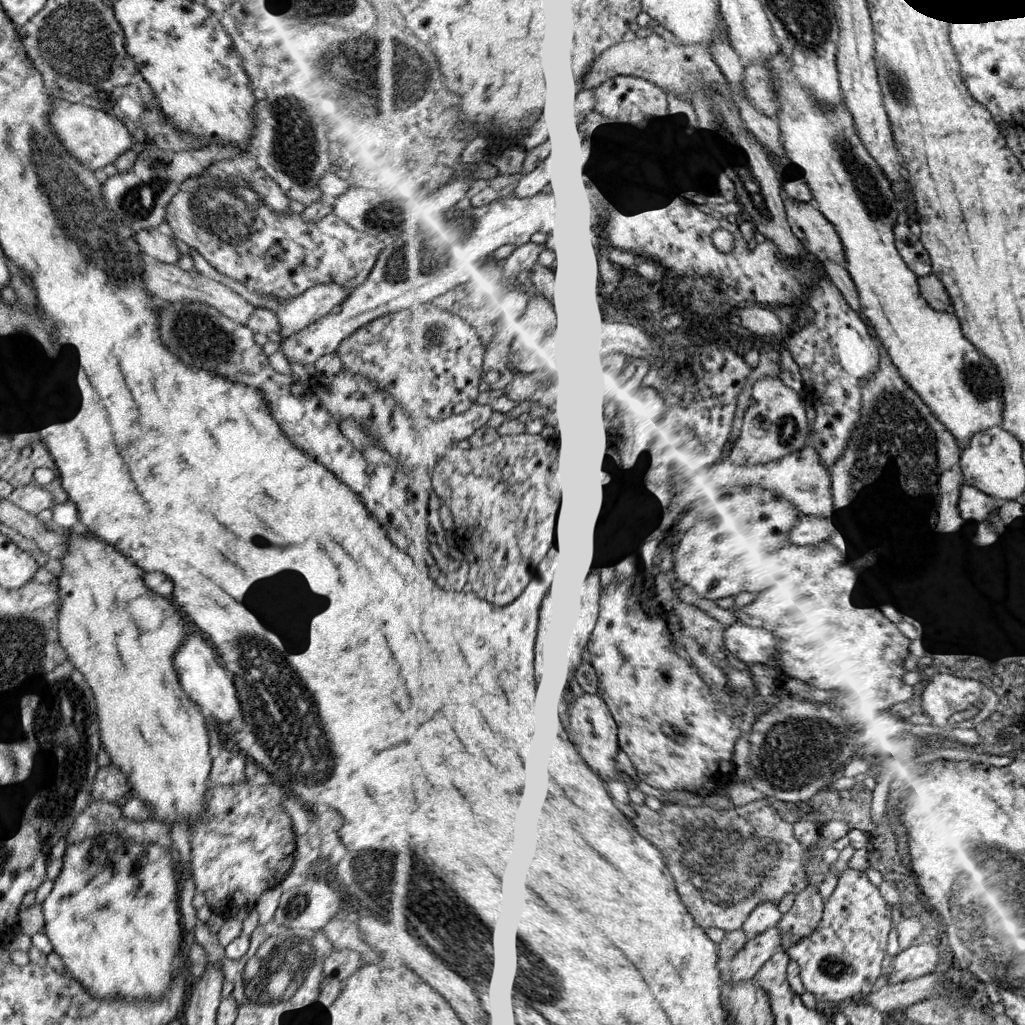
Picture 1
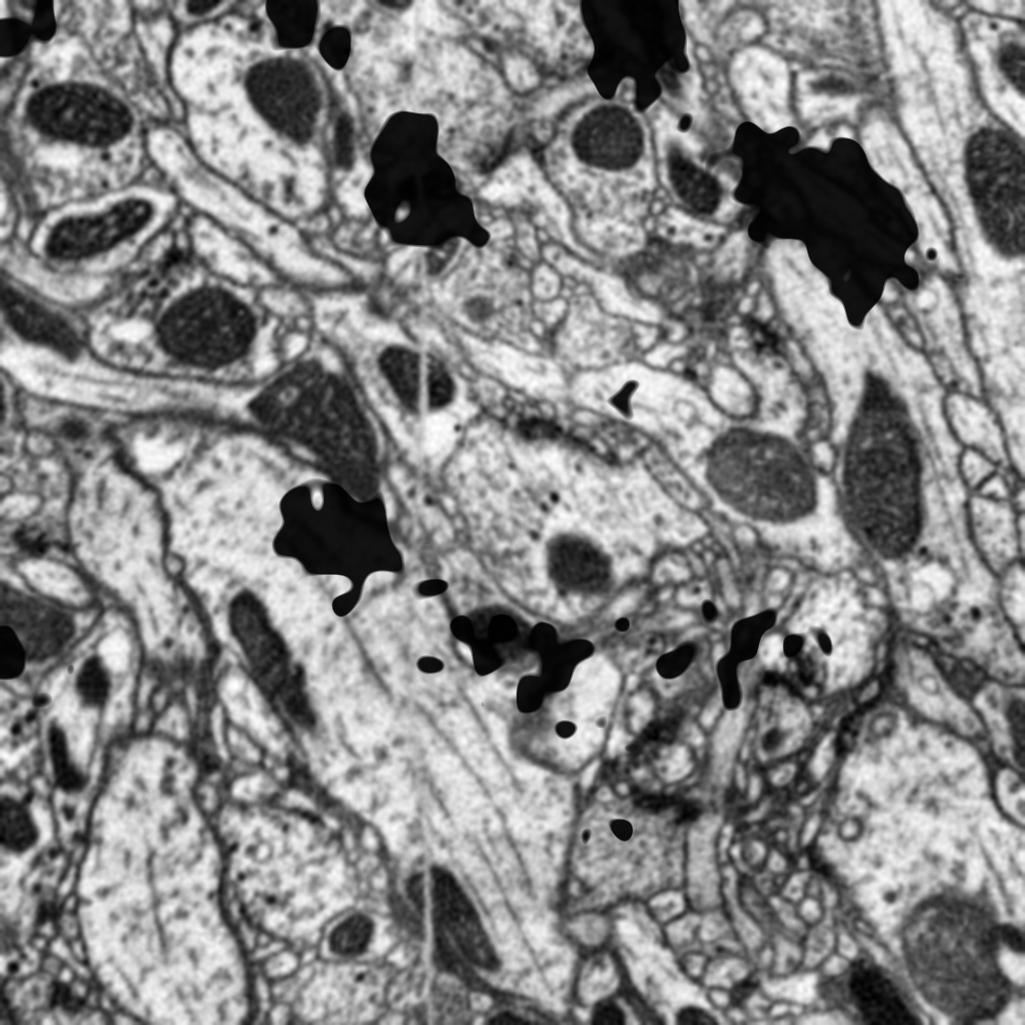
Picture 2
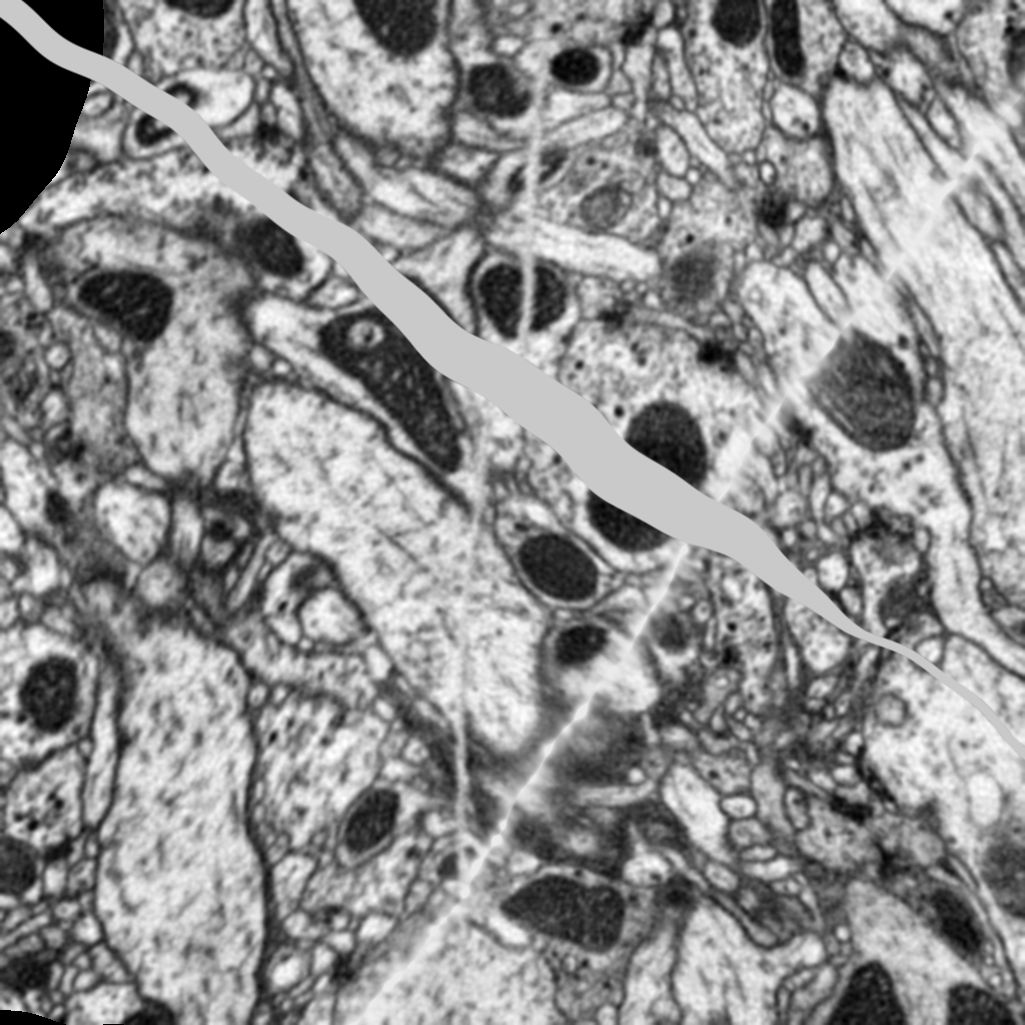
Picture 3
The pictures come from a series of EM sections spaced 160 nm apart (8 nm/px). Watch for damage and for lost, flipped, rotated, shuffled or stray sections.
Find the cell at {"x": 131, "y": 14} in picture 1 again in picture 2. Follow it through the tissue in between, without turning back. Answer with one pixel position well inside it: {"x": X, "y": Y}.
{"x": 255, "y": 104}

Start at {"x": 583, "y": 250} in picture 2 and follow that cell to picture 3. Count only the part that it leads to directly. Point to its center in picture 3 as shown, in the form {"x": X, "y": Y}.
{"x": 671, "y": 44}

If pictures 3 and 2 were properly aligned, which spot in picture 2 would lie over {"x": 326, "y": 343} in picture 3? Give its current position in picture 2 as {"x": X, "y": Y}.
{"x": 262, "y": 406}

